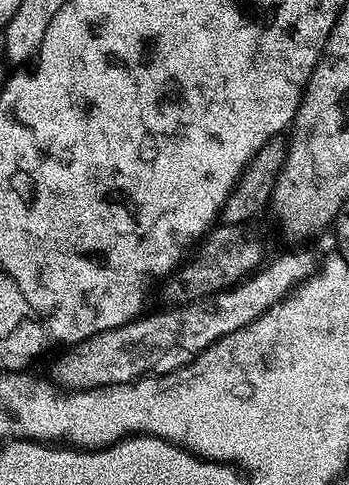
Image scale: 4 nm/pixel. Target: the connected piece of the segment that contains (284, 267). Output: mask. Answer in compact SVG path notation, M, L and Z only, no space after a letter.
M284 253L271 265L263 264L249 277L223 292L187 305L165 307L159 313L147 312L120 327L100 331L80 343L63 348L59 352L62 354L50 365L49 380L59 390L75 393L181 369L205 351L213 341L219 341L232 331L240 331L264 315L264 311L268 311L287 296L294 286L307 281L315 272L316 257L314 261L312 254Z

